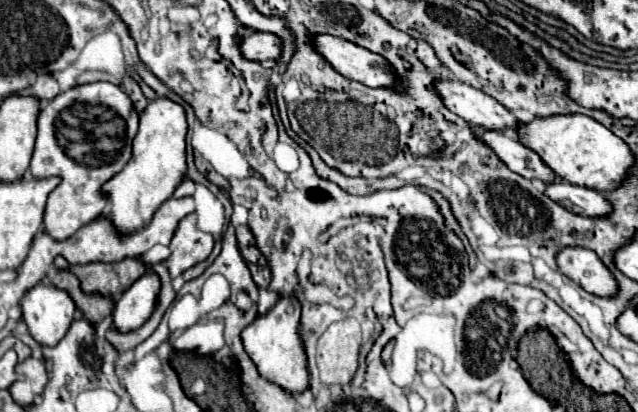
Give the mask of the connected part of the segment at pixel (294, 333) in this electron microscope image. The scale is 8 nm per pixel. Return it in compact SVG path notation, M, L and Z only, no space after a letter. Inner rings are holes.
M280 297L278 303L266 313L260 315L252 325L242 331L242 345L248 357L254 361L258 373L270 383L282 387L282 391L296 395L308 389L310 371L306 363L306 353L298 335L300 327L300 303L292 297Z

